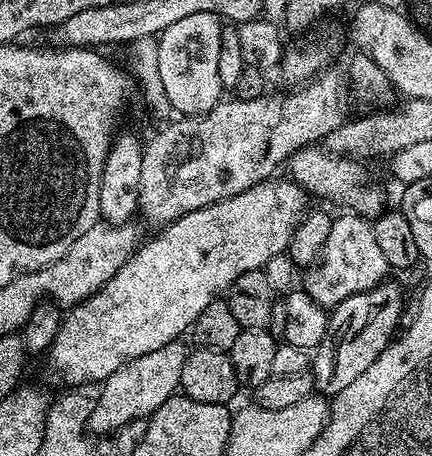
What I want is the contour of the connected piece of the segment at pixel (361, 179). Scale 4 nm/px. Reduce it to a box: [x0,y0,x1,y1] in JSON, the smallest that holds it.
[289,146,388,218]

